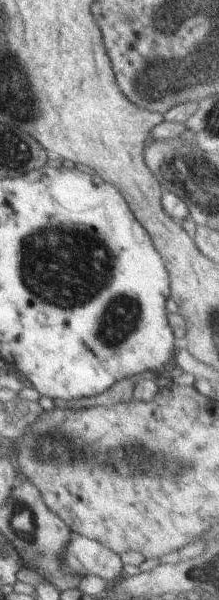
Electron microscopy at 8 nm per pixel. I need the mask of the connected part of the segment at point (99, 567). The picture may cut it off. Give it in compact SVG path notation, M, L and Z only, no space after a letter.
M71 532L69 547L63 553L63 571L77 573L81 578L97 575L108 583L123 576L123 563L118 554L100 545L97 541Z

